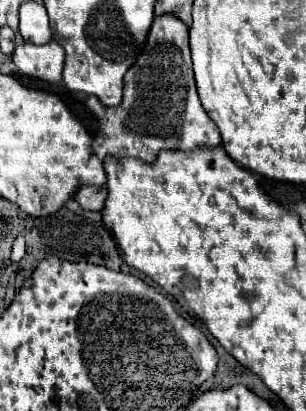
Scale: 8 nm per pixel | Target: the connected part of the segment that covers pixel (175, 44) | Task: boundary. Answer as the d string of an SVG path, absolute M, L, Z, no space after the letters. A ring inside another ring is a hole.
M173 16L155 18L143 54L125 74L123 102L115 108L107 108L95 96L87 96L85 106L99 122L93 138L93 154L87 164L85 182L91 186L103 186L107 180L103 170L105 156L133 156L153 162L159 150L193 150L201 144L221 144L219 130L203 110L197 96L189 52L189 30L179 18Z

